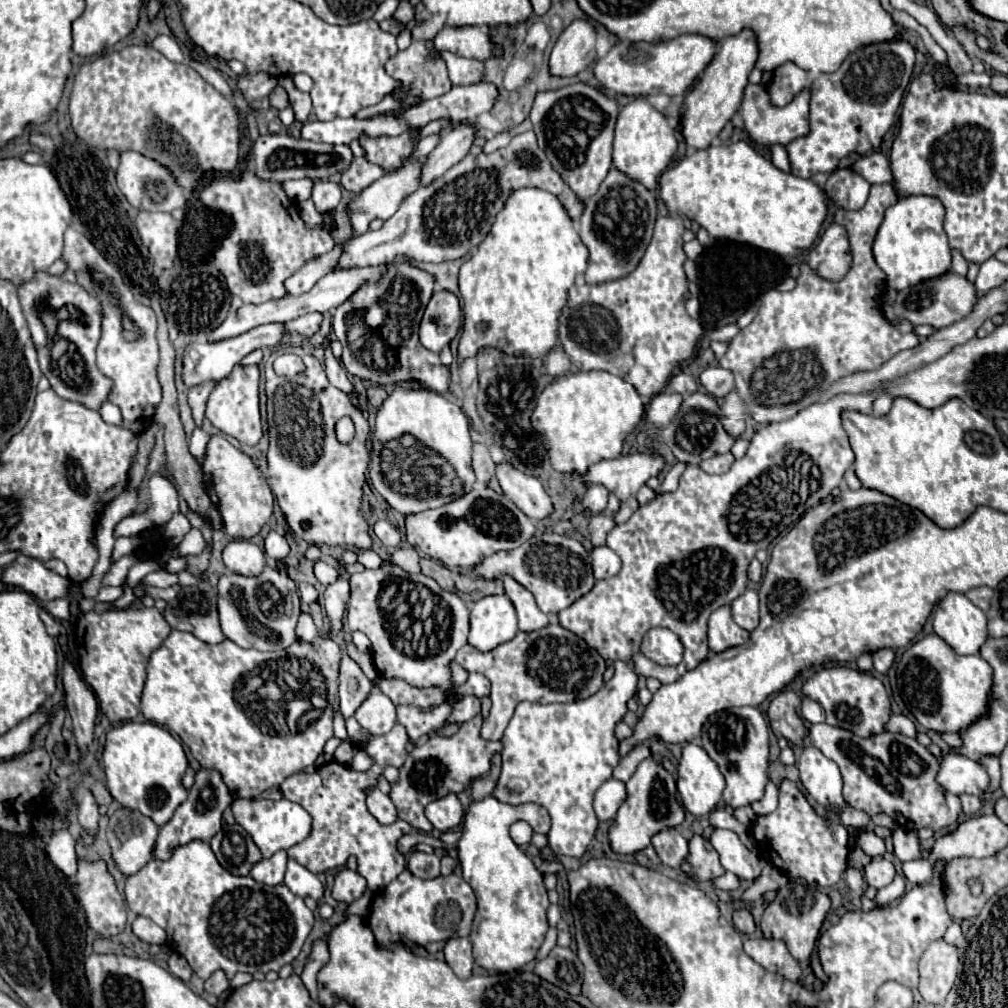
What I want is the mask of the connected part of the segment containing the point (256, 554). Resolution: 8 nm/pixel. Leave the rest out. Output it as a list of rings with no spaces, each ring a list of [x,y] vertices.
[[[234,539],[224,549],[224,565],[228,571],[236,575],[252,577],[262,573],[266,565],[266,557],[264,557],[264,551],[252,541]]]

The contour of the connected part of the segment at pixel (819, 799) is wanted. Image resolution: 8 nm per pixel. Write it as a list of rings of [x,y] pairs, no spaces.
[[[806,745],[798,759],[798,771],[802,787],[814,803],[822,805],[824,809],[846,805],[838,765],[832,759],[826,759],[822,751]]]

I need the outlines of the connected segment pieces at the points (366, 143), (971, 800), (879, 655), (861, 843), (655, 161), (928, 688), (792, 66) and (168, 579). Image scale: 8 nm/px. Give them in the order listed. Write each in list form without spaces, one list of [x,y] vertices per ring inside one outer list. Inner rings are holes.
[[[410,129],[410,131],[404,131],[402,135],[396,135],[396,137],[380,135],[374,139],[370,139],[368,135],[362,135],[362,139],[358,139],[358,141],[364,149],[364,157],[370,163],[380,165],[384,169],[384,173],[392,173],[398,167],[402,167],[402,163],[416,149],[418,131],[420,129]]]
[[[972,795],[962,797],[962,809],[964,809],[964,813],[966,813],[968,817],[978,815],[978,813],[980,813],[980,801],[978,801],[978,797],[972,797]]]
[[[880,649],[880,651],[874,653],[874,669],[876,669],[878,673],[886,673],[888,667],[892,665],[892,661],[894,661],[892,649]]]
[[[860,831],[856,845],[870,857],[884,855],[884,841],[880,837],[876,837],[872,831]]]
[[[636,99],[622,107],[616,121],[612,167],[618,167],[618,171],[630,175],[630,179],[642,183],[648,191],[656,191],[658,179],[668,169],[676,149],[678,143],[674,137],[674,129],[670,129],[666,117],[656,111],[646,99]]]
[[[936,633],[926,635],[904,651],[896,677],[902,701],[926,729],[958,733],[986,713],[992,689],[992,667],[980,655],[958,655]]]
[[[908,39],[870,43],[850,53],[838,71],[806,71],[796,63],[784,63],[772,73],[766,91],[774,107],[784,107],[800,91],[810,91],[810,131],[786,145],[790,171],[798,177],[832,173],[848,153],[866,155],[882,143],[884,133],[892,127],[906,85],[914,67],[914,47]]]
[[[160,569],[156,573],[150,573],[150,575],[146,575],[142,579],[142,583],[146,583],[146,585],[150,585],[150,587],[162,587],[162,589],[164,587],[172,587],[174,581],[178,581],[178,575],[172,575],[168,571],[164,571],[164,569]]]

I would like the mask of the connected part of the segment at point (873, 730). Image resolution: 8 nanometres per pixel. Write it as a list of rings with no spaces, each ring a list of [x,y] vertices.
[[[824,667],[816,671],[804,681],[802,695],[818,701],[824,707],[828,725],[848,729],[860,737],[882,733],[884,725],[890,719],[890,699],[882,681],[872,677],[870,673],[850,667]]]

